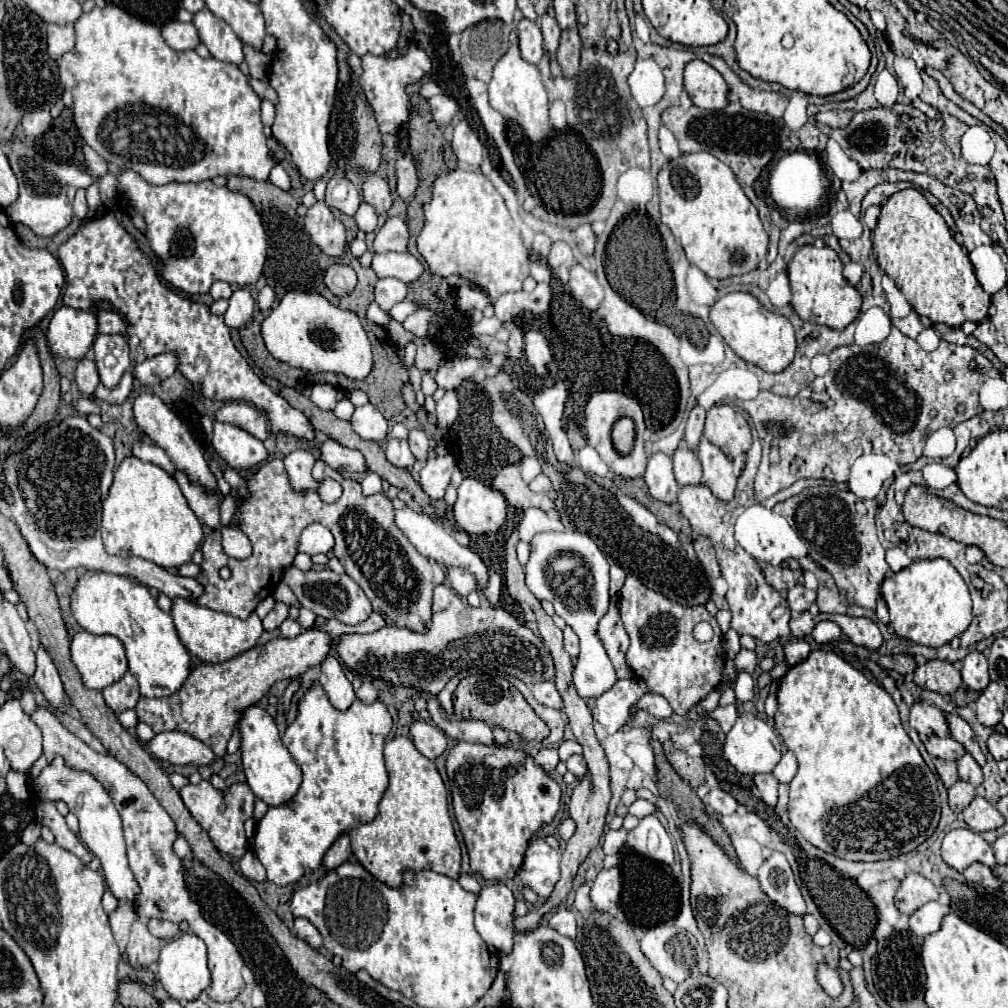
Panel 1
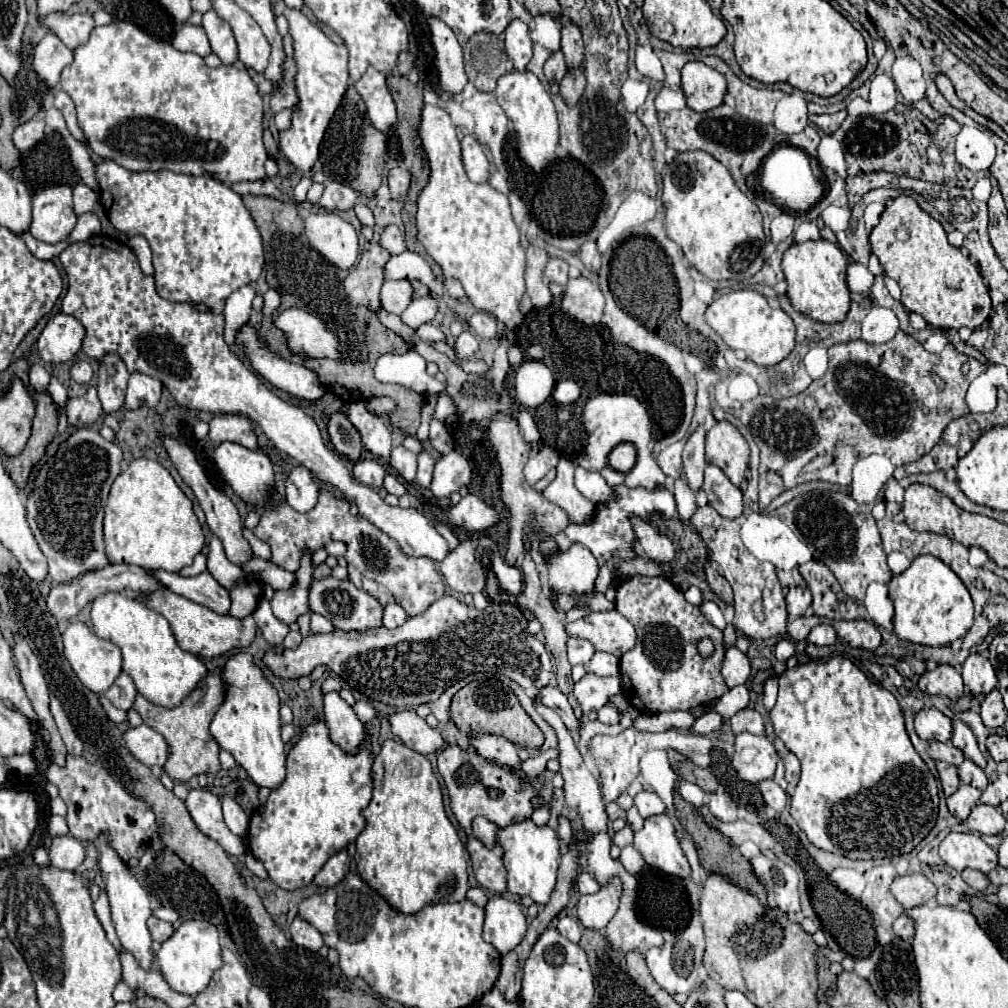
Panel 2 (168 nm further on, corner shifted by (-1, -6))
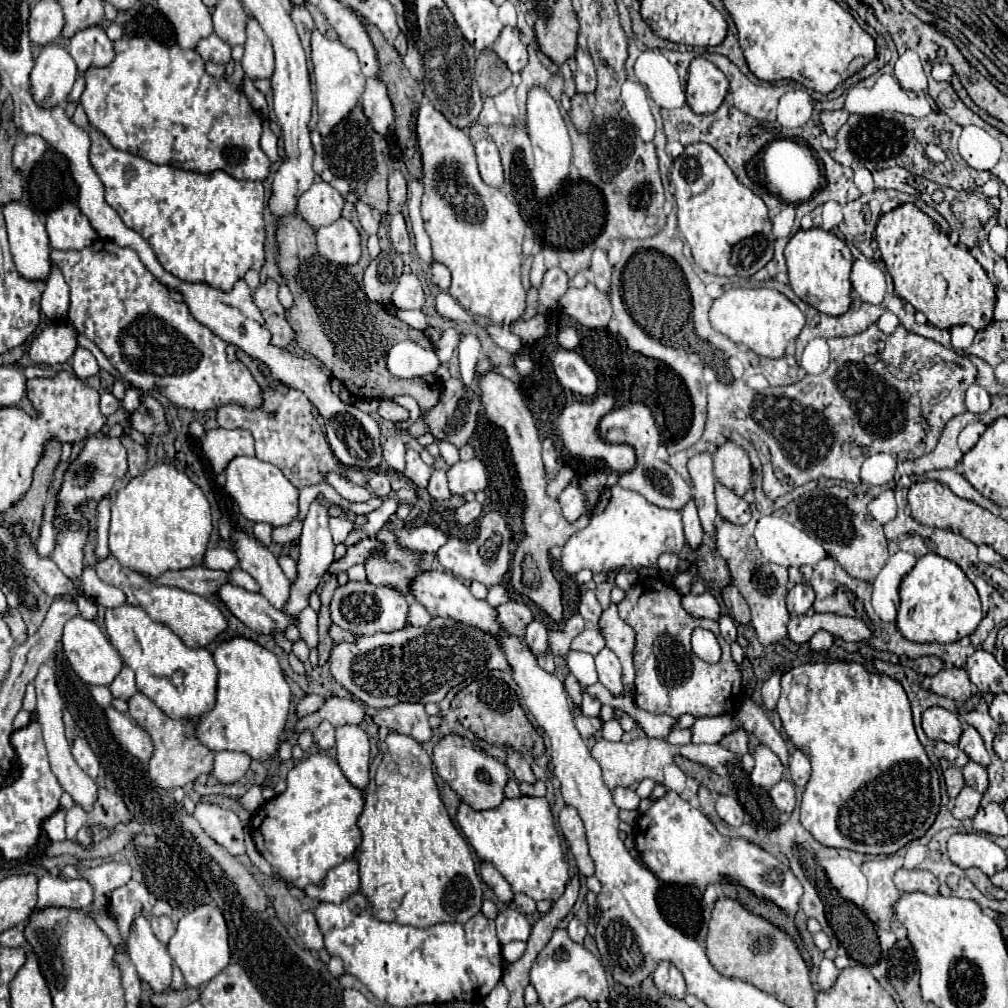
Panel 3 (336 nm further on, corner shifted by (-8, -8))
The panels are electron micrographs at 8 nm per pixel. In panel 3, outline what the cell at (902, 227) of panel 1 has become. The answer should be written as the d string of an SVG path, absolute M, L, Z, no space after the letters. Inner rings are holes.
M900 204L888 214L882 214L876 224L876 242L880 250L880 258L886 264L888 272L894 280L894 294L904 302L910 302L914 310L922 312L928 322L936 328L952 328L956 324L970 324L974 330L982 330L992 322L994 302L996 302L996 286L984 272L984 268L976 262L976 258L968 250L958 250L946 232L926 216L916 204Z

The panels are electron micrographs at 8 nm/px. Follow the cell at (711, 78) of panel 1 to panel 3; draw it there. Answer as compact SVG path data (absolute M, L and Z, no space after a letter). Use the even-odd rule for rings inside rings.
M696 56L688 70L686 102L696 114L710 114L724 102L728 94L726 76L706 58Z

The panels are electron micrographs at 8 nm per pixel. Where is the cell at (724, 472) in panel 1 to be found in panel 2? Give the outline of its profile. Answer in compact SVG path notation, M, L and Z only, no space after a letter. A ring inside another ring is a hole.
M711 462L705 468L703 490L707 492L709 506L713 506L721 516L737 518L741 514L741 510L743 510L741 490L729 482L729 478L725 476L725 472L719 466L715 466Z

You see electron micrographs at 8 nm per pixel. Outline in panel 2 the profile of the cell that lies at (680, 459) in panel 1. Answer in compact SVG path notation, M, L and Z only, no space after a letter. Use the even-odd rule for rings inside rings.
M677 478L675 480L675 484L673 484L673 496L675 496L677 510L679 510L681 518L689 520L691 514L695 512L695 508L697 508L697 502L695 502L695 492L689 488L689 484L685 482L685 478Z

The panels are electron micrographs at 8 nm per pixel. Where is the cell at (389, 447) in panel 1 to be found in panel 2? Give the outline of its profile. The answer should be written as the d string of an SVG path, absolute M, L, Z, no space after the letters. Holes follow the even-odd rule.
M403 446L393 448L389 464L391 464L407 482L413 482L413 480L415 480L415 474L417 474L417 456L415 456L413 452L405 450Z

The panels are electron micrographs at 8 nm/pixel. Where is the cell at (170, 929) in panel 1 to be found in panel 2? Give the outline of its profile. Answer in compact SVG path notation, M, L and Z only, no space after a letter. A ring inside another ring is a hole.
M151 916L151 918L147 920L147 926L149 926L149 932L151 932L153 940L157 940L157 942L165 942L167 938L173 936L173 930L175 930L173 924L163 922L163 920L155 918L155 916Z

